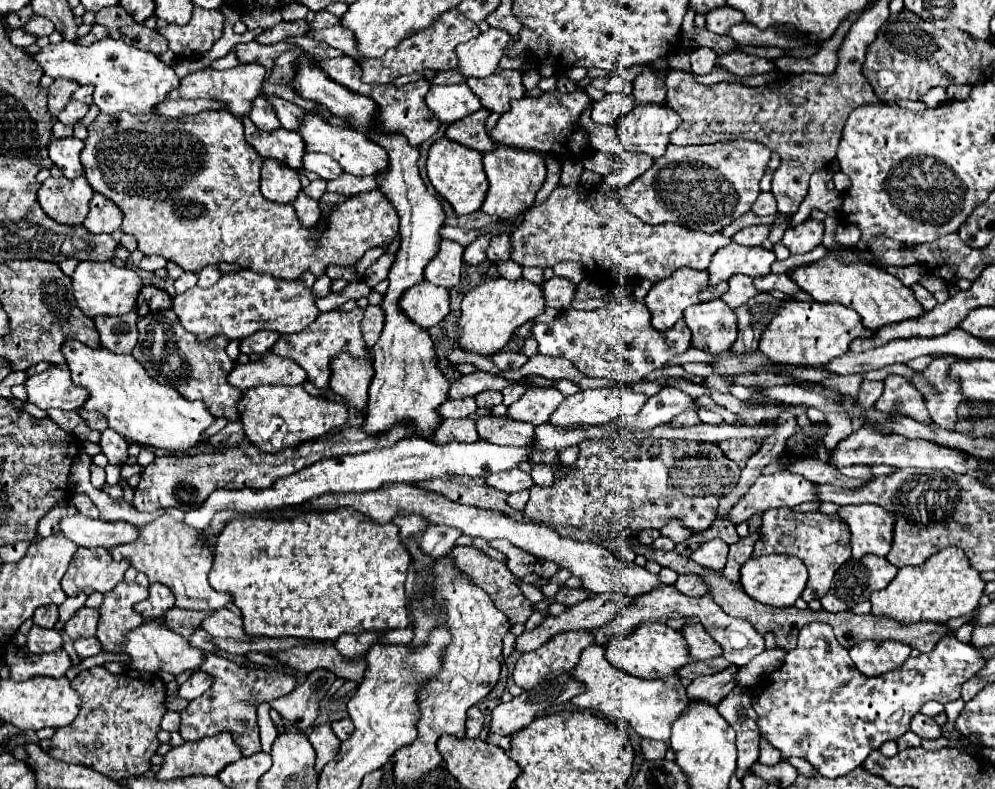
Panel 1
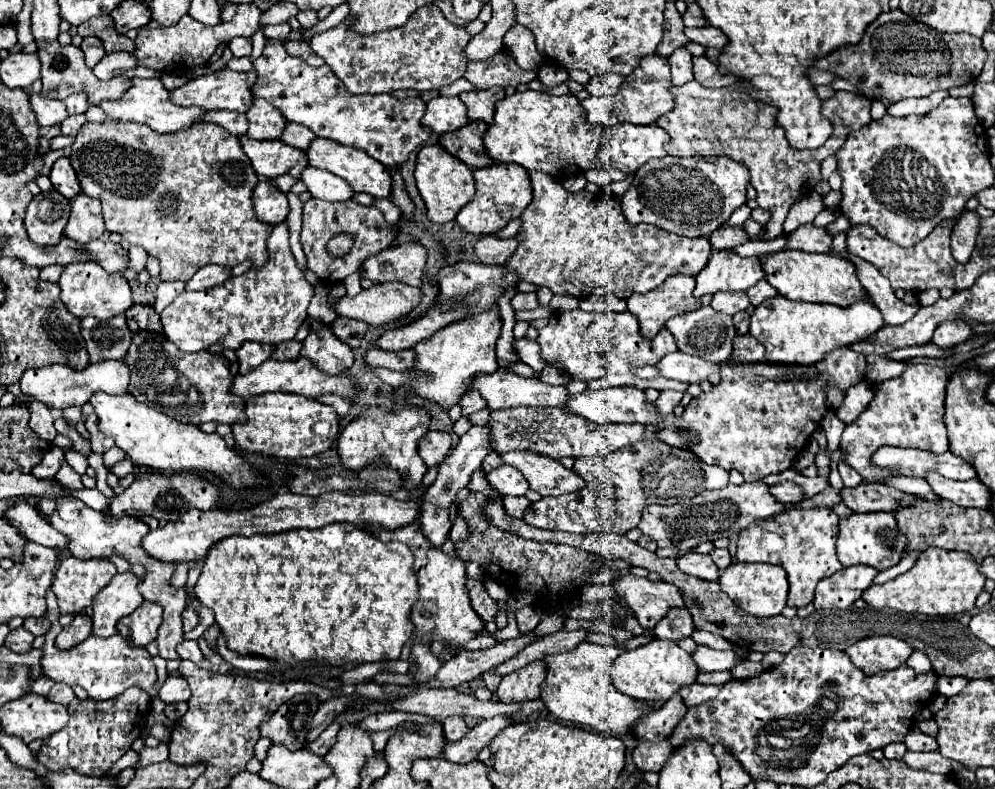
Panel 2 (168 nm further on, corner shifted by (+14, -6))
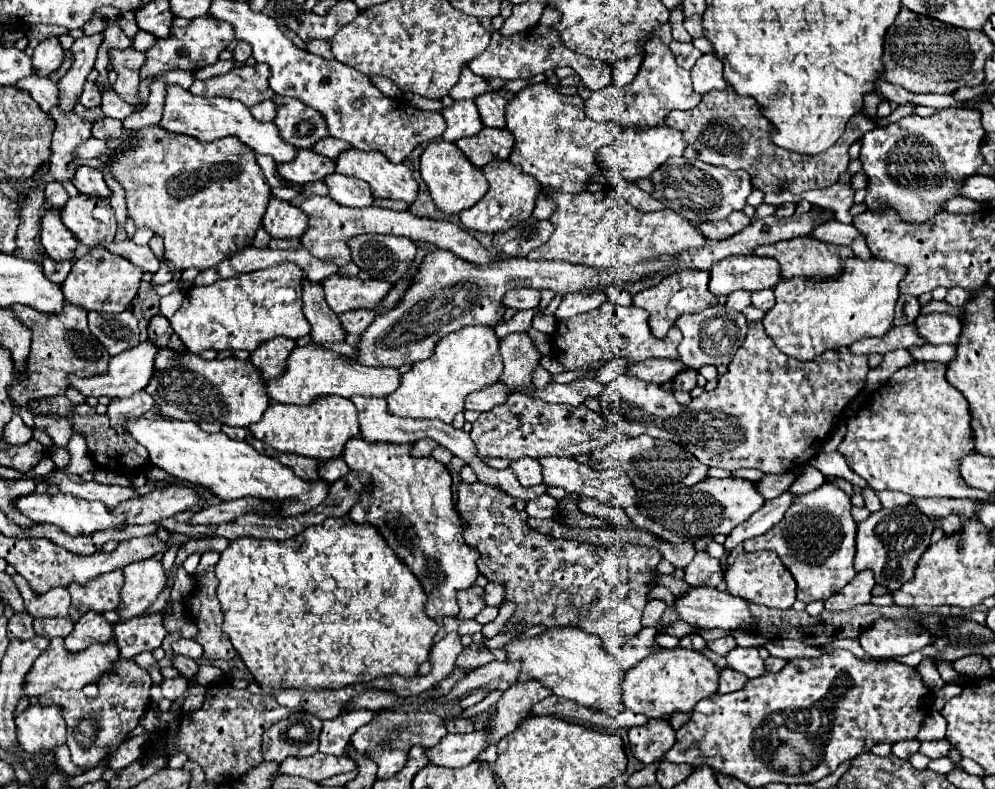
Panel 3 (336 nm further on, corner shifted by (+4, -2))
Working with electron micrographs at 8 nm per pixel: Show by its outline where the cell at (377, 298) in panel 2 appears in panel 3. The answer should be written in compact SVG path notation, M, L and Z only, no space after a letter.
M330 275L322 279L322 287L330 309L340 315L352 309L374 309L392 285L382 279L362 281L358 277Z

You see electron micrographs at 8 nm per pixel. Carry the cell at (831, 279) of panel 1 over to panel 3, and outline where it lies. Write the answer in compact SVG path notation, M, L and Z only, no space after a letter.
M796 237L796 239L788 239L788 241L778 241L772 245L760 245L754 249L754 255L758 257L772 257L780 263L780 275L782 279L790 279L790 277L806 277L806 279L826 279L826 277L834 277L840 275L840 261L846 257L854 257L854 253L850 251L850 247L844 245L830 245L824 241L818 241L814 237Z

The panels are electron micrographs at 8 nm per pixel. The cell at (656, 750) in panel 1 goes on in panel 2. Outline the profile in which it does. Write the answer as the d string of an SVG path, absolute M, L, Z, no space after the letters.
M670 739L664 741L638 741L632 757L640 771L660 771L664 761L668 759L672 747Z

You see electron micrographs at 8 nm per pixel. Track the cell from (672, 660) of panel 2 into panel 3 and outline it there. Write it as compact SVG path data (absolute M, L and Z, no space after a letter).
M682 647L660 649L624 675L624 705L648 719L670 719L674 713L692 713L700 699L718 691L718 679L720 671L702 653Z

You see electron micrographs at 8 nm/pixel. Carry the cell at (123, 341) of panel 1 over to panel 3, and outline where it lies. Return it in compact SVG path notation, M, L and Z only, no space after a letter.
M130 311L122 313L88 313L88 327L94 337L108 349L110 355L118 355L138 345L138 321Z

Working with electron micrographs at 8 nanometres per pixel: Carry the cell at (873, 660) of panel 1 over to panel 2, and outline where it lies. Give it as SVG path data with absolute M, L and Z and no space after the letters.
M890 635L860 639L858 643L846 649L846 655L850 657L850 661L866 675L892 671L904 665L910 653L912 653L912 647L908 647L908 643Z

